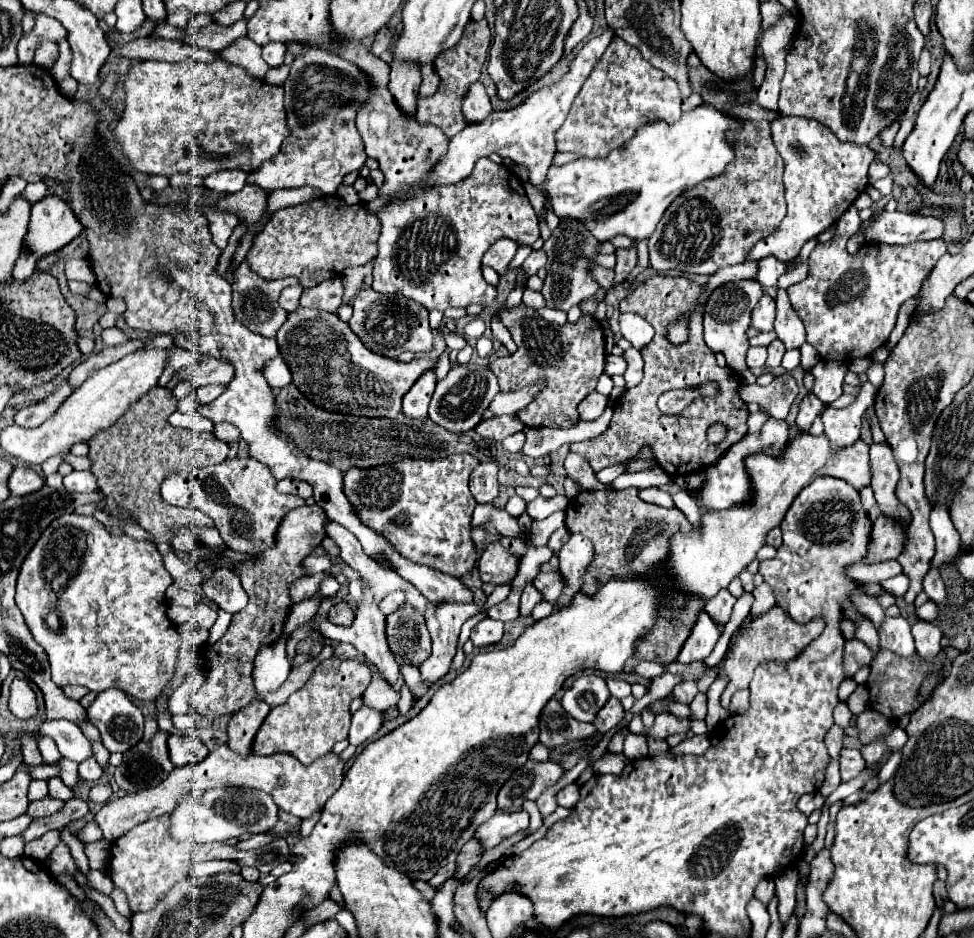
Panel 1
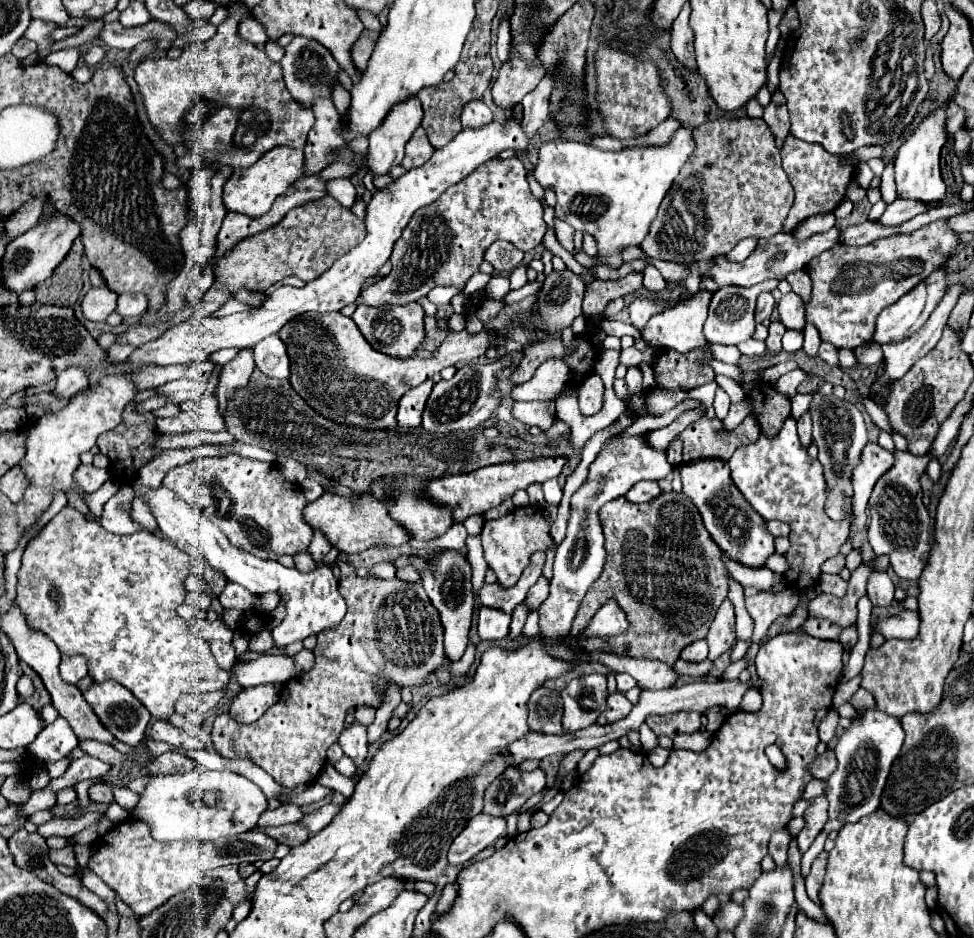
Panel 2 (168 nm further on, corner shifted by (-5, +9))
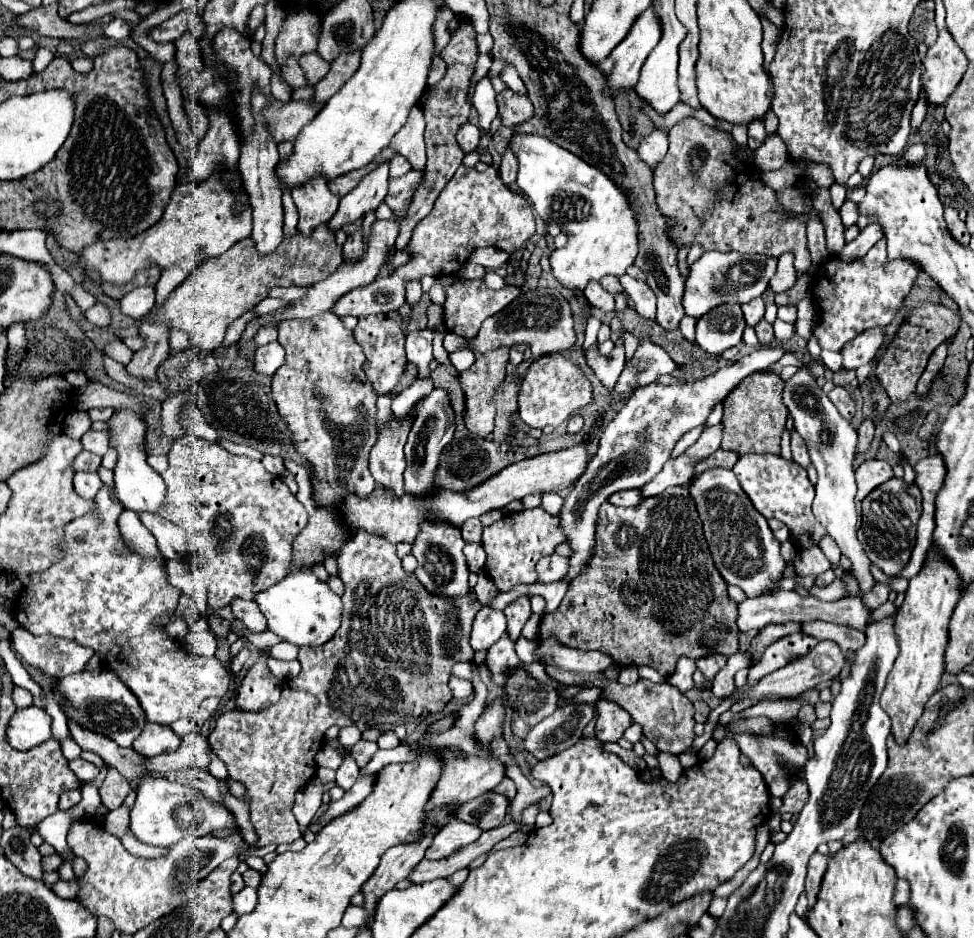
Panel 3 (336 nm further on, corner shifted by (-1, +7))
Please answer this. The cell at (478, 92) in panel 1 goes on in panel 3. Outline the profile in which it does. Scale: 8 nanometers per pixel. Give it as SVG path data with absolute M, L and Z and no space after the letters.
M469 122L465 126L461 126L461 130L457 132L457 144L461 146L461 150L465 154L473 152L479 146L479 138L481 138L481 130Z

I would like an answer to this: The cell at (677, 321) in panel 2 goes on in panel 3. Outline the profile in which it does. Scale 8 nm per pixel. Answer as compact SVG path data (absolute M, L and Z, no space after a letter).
M595 342L588 348L585 360L593 374L597 376L597 380L603 384L603 388L613 390L625 365L625 350L623 346L615 346L609 356L603 356L599 352L598 342Z

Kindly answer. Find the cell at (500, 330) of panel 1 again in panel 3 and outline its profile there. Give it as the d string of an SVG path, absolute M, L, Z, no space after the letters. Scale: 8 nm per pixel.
M467 348L449 354L449 359L458 372L469 369L475 362L474 354Z

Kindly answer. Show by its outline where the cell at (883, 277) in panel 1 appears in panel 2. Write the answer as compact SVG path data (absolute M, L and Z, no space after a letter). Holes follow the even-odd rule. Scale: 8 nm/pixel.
M943 220L931 222L913 234L883 238L867 246L855 248L835 244L805 266L805 272L813 280L813 294L805 306L807 322L819 330L823 342L833 344L835 348L855 350L857 346L871 342L873 324L881 310L895 304L915 284L929 276L941 260L951 256L953 244L957 244L957 236ZM911 264L921 264L921 272L903 276Z

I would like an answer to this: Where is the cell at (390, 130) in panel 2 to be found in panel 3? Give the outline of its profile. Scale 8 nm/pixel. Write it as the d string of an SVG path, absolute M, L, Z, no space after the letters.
M389 162L381 164L371 174L367 174L355 190L351 190L347 196L341 198L339 210L327 224L329 230L337 234L347 224L353 224L367 212L377 210L377 206L387 196L387 178L389 178Z

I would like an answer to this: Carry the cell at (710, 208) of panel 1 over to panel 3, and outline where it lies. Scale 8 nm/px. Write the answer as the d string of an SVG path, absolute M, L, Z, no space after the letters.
M683 118L669 130L669 152L663 162L653 170L655 176L655 192L657 192L657 206L673 220L671 236L679 246L685 244L701 244L705 250L717 252L739 252L739 254L765 254L779 258L785 252L793 252L795 256L795 270L807 272L811 268L811 256L807 250L807 236L805 236L805 222L809 216L787 218L783 208L777 204L777 196L771 188L763 182L753 182L755 168L741 164L733 156L733 138L727 132L713 130L707 124L699 122L697 118Z

